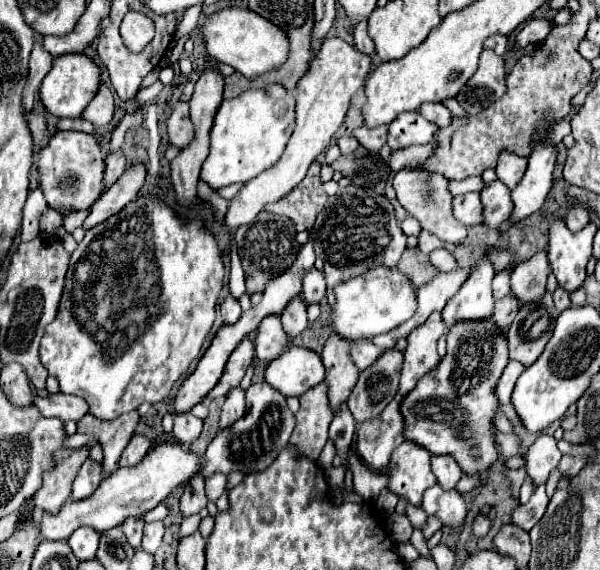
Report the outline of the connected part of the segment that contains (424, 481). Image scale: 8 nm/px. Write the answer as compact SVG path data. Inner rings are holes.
M409 440L393 450L387 470L391 476L387 488L405 496L413 506L419 506L423 492L437 484L431 472L431 452L427 448L417 448L417 444L409 444Z

